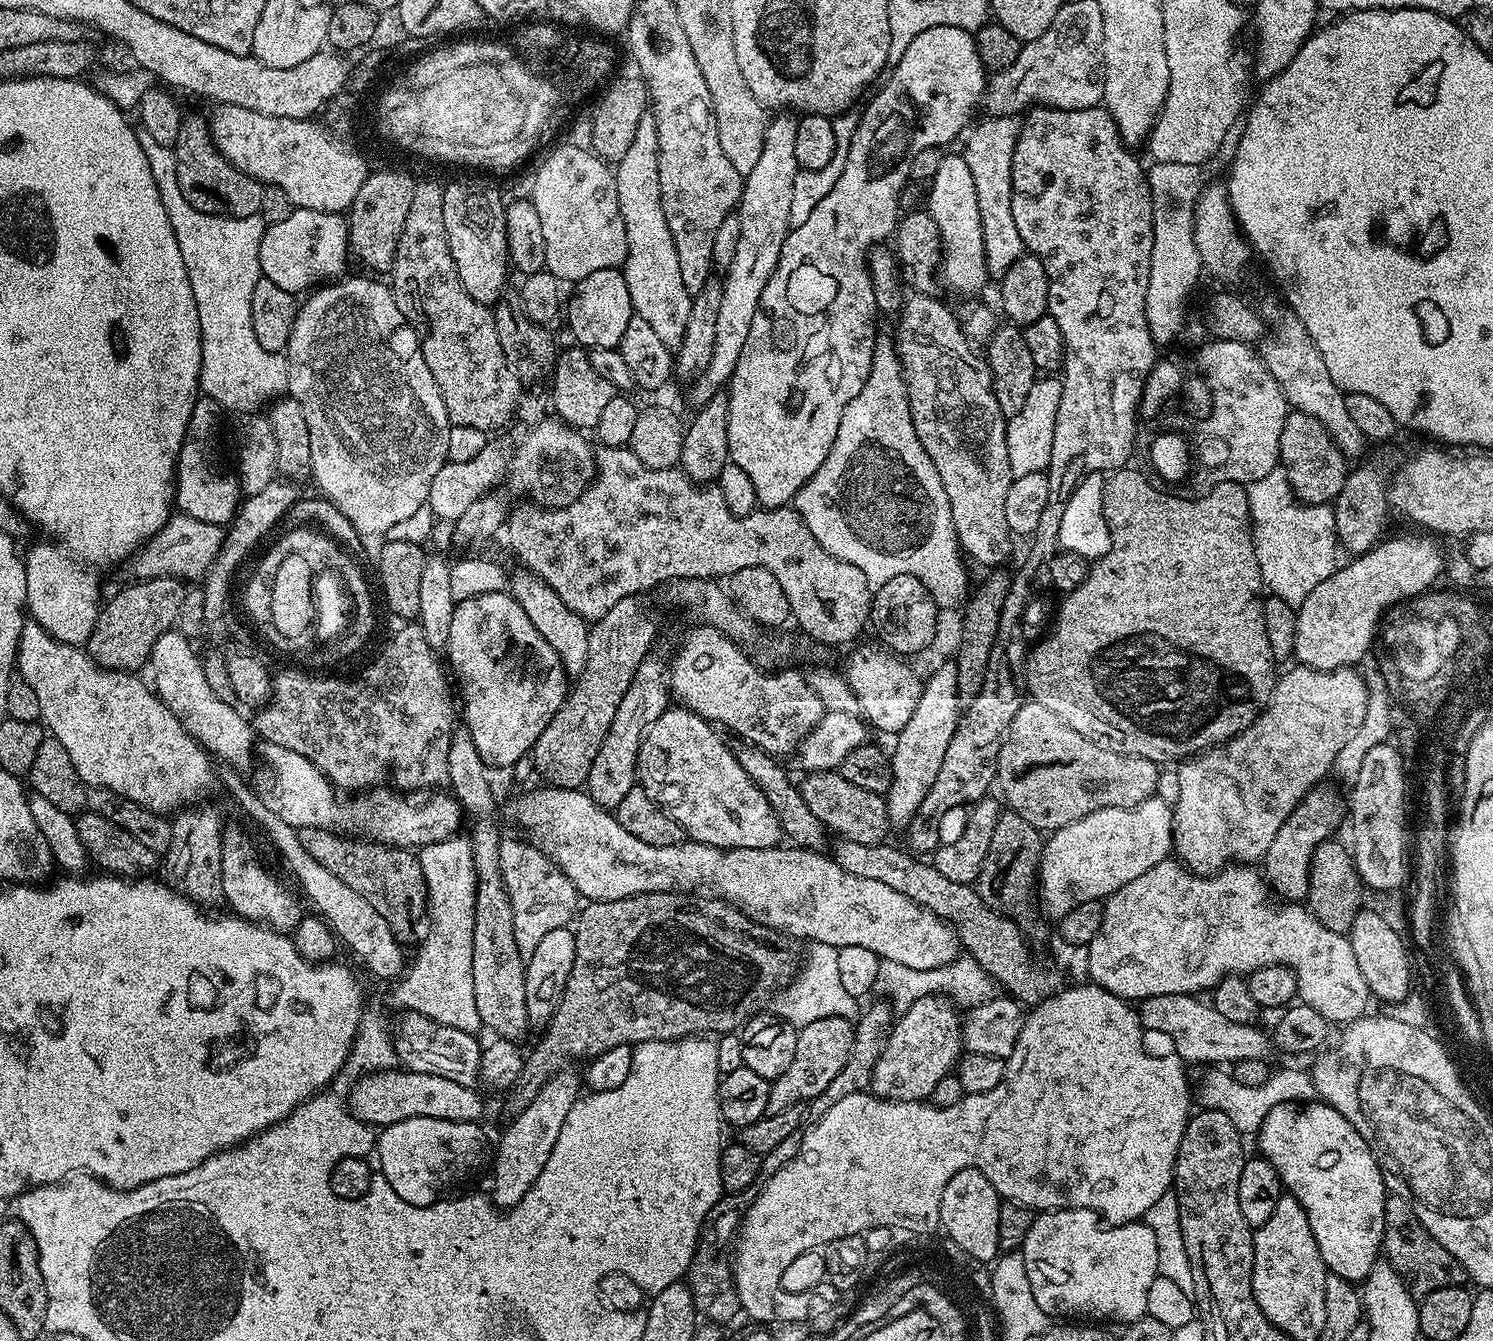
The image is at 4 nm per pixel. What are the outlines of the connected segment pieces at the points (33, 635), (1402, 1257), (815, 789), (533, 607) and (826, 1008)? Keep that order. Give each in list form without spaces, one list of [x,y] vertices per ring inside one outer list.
[[[26,622],[22,626],[16,668],[38,697],[43,727],[50,733],[51,739],[62,742],[66,754],[70,754],[70,762],[74,762],[78,778],[89,789],[105,788],[121,796],[121,801],[137,804],[152,812],[172,814],[203,801],[207,797],[204,795],[215,786],[216,772],[212,769],[209,753],[197,744],[155,691],[139,680],[139,675],[98,666],[83,647],[55,640],[35,622]]]
[[[1395,1194],[1389,1195],[1386,1202],[1382,1252],[1387,1263],[1391,1264],[1394,1271],[1406,1281],[1417,1297],[1422,1298],[1446,1286],[1465,1283],[1464,1267],[1457,1262],[1454,1254],[1447,1252],[1442,1242],[1435,1240],[1426,1230],[1418,1214],[1414,1214],[1410,1202],[1406,1202],[1406,1198]]]
[[[836,770],[831,772],[809,772],[803,777],[803,779],[804,781],[799,781],[798,784],[802,798],[810,806],[810,814],[814,814],[814,818],[818,818],[821,822],[823,822],[825,829],[827,829],[829,833],[837,832],[835,834],[837,837],[845,840],[853,840],[854,842],[862,842],[863,844],[879,844],[885,839],[885,837],[887,837],[884,835],[886,835],[887,832],[890,832],[890,825],[888,823],[888,801],[884,796],[874,794],[870,790],[862,790],[862,786],[854,786],[854,782],[846,782],[846,778],[842,778],[839,771]]]
[[[527,570],[519,571],[511,573],[510,594],[516,599],[518,606],[522,606],[522,610],[526,610],[526,618],[530,618],[530,622],[534,622],[534,630],[538,630],[538,634],[542,634],[542,638],[546,638],[546,642],[550,642],[550,646],[554,646],[569,677],[579,677],[580,672],[586,666],[589,621],[574,614],[570,610],[570,606],[566,606],[566,602],[562,602],[562,598],[558,598],[556,591],[550,586],[546,586],[546,582],[542,578],[538,578]]]
[[[809,943],[807,948],[808,953],[804,956],[804,965],[801,966],[796,980],[790,981],[791,979],[789,979],[771,997],[771,1011],[775,1015],[781,1016],[786,1022],[793,1024],[798,1030],[806,1027],[810,1022],[818,1022],[818,1018],[837,1016],[838,1018],[855,1021],[858,1016],[857,997],[851,996],[843,988],[838,975],[838,954],[840,949],[814,943]]]

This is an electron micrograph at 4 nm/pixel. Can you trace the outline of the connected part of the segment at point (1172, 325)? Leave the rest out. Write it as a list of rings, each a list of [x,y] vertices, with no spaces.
[[[1183,162],[1153,163],[1147,169],[1148,189],[1152,199],[1152,225],[1154,226],[1154,246],[1150,250],[1150,278],[1146,286],[1146,322],[1157,345],[1168,344],[1184,328],[1184,302],[1192,292],[1196,279],[1202,276],[1202,265],[1198,248],[1194,242],[1194,222],[1196,203],[1206,180],[1200,177],[1201,165],[1189,166]]]

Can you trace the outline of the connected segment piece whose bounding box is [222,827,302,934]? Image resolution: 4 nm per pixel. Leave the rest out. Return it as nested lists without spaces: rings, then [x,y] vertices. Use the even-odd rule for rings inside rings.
[[[240,828],[223,829],[222,842],[222,894],[223,903],[229,904],[235,915],[272,928],[275,932],[291,934],[298,926],[302,915],[301,897],[280,885],[280,880],[260,861],[258,853],[252,849],[252,840]]]

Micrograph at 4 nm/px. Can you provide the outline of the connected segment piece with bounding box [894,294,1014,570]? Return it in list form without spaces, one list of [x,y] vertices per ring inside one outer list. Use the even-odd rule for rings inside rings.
[[[912,294],[909,300],[907,297],[899,309],[899,320],[900,325],[894,331],[894,343],[904,371],[918,442],[922,442],[926,454],[930,454],[930,462],[934,462],[934,470],[938,470],[938,478],[942,478],[963,555],[969,561],[985,564],[988,570],[995,569],[1003,565],[1000,563],[1008,556],[1010,533],[1006,526],[1006,494],[1014,477],[1010,470],[1010,454],[1006,454],[1008,420],[1002,414],[992,389],[992,371],[988,368],[987,359],[972,349],[973,341],[964,332],[958,316],[956,320],[955,314],[942,301],[935,300],[932,294]]]

